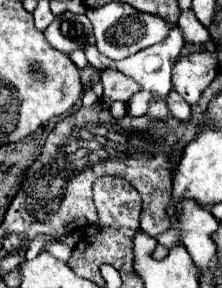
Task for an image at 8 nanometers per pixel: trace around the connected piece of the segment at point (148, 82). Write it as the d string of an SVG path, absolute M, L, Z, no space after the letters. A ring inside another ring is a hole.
M176 27L176 31L172 31L172 35L168 35L168 39L164 39L162 43L156 43L156 45L152 45L152 47L146 47L144 51L138 51L136 55L132 55L132 57L128 57L128 59L122 59L122 61L112 61L112 59L100 55L100 51L96 49L96 45L88 45L86 51L84 51L84 55L86 55L86 59L90 61L90 65L96 67L98 71L102 71L104 67L120 67L120 71L124 71L124 75L132 75L132 79L140 81L142 89L148 89L148 91L154 93L154 99L152 99L152 103L150 103L148 115L158 117L158 119L164 119L164 117L170 115L170 111L168 111L164 99L166 99L168 93L172 91L172 67L174 67L174 63L176 63L176 59L178 59L178 55L180 55L182 47L184 47L184 37L182 37L180 29Z

